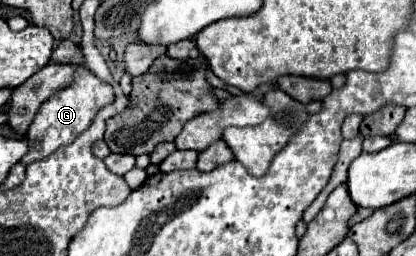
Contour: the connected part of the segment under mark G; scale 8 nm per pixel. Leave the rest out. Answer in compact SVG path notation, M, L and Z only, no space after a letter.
M84 64L76 66L72 78L74 78L74 82L70 86L60 88L54 96L50 96L46 102L42 102L40 112L36 112L36 116L28 128L28 134L26 134L30 150L22 158L24 164L30 164L34 160L42 160L42 158L50 156L56 148L70 144L74 140L74 136L78 136L82 130L86 130L92 124L96 112L102 106L114 102L112 86L102 82L88 66L84 66Z

